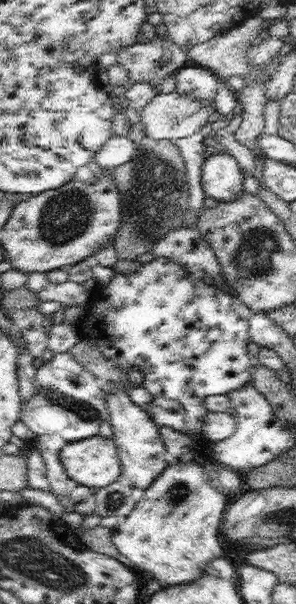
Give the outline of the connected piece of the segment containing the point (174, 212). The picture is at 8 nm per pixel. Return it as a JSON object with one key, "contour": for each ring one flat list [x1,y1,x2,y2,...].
{"contour":[[135,124,129,136,137,142,138,150,131,161,114,169,124,196,124,222,114,244,120,258,136,260,141,254,150,254,163,237,185,226,192,196,188,164,177,142,150,137,143,124]]}

